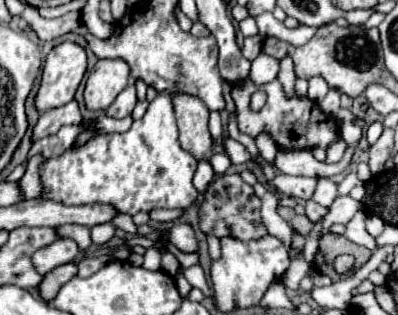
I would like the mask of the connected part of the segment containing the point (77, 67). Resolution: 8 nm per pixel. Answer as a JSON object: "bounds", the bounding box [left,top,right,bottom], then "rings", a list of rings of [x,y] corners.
{"bounds":[35,40,87,114],"rings":[[[69,40],[57,44],[49,52],[43,66],[43,78],[35,98],[37,110],[43,114],[47,110],[71,102],[85,72],[87,72],[85,48]]]}

